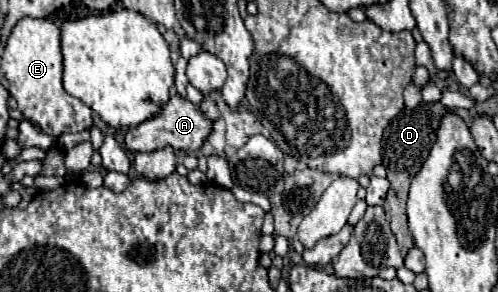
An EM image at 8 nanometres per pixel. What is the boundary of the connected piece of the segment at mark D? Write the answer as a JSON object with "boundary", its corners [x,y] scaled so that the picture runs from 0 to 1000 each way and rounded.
{"boundary":[[[845,349],[829,377],[813,370],[781,425],[781,438],[773,445],[773,466],[769,466],[769,541],[773,541],[773,562],[777,562],[777,616],[785,623],[785,644],[777,658],[777,685],[773,685],[769,712],[773,712],[777,753],[785,767],[785,788],[797,808],[797,836],[805,849],[805,870],[817,870],[817,856],[829,849],[829,808],[817,781],[817,740],[813,740],[813,692],[817,692],[821,623],[825,623],[829,596],[837,596],[845,562],[853,555],[853,534],[861,527],[861,507],[869,500],[882,411],[894,384],[898,384],[898,370],[890,356],[853,356],[853,349]]]}

